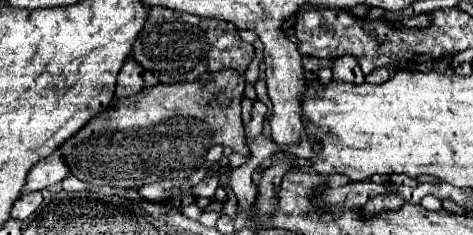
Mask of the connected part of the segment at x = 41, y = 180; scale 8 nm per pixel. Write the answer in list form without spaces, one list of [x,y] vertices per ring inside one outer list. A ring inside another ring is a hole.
[[[61,151],[51,153],[49,157],[41,159],[27,175],[27,187],[23,187],[23,193],[29,191],[41,191],[45,187],[51,187],[55,183],[61,183],[65,177],[71,175],[67,163],[63,161],[63,155],[59,155]]]

